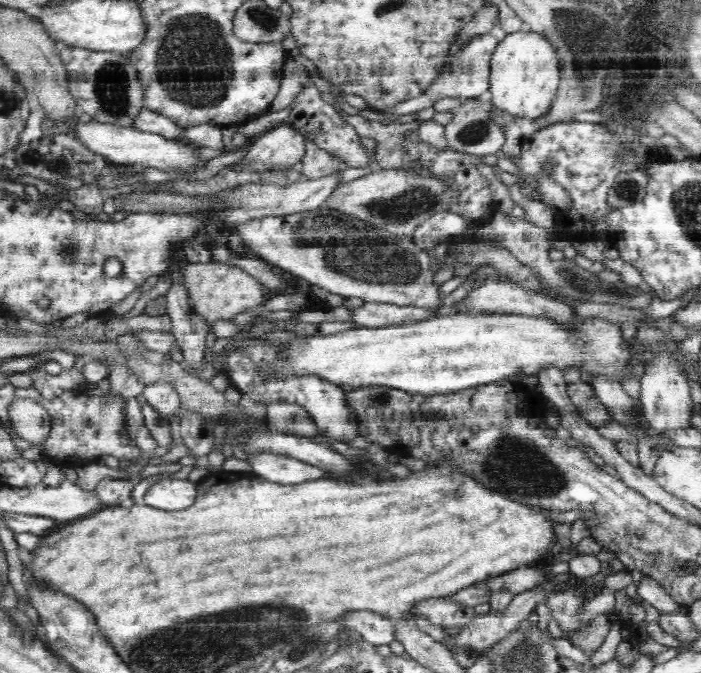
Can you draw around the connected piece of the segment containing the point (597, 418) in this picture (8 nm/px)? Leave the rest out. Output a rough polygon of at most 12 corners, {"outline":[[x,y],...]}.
{"outline":[[586,379],[567,382],[578,414],[594,428],[612,420]]}

